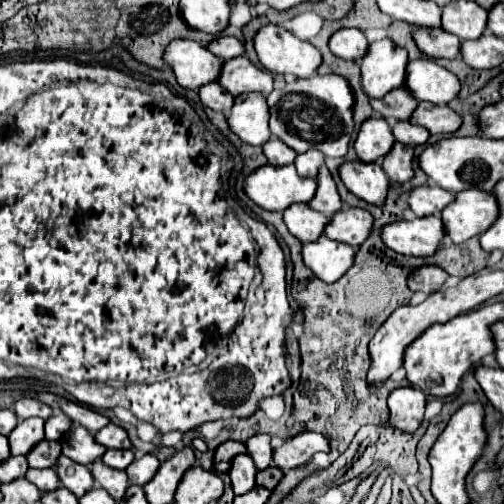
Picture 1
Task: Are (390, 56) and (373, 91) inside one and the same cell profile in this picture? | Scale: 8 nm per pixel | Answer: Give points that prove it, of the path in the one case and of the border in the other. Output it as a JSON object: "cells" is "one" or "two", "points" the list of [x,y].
{"cells":"one","points":[[376,73]]}

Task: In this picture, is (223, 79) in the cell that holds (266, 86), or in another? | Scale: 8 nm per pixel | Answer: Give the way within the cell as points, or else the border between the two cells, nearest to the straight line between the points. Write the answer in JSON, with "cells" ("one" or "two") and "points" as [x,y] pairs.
{"cells":"one","points":[[245,80]]}

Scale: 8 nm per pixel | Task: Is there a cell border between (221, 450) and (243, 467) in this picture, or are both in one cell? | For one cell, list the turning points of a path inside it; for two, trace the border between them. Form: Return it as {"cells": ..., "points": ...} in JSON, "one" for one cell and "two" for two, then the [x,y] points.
{"cells":"two","points":[[228,472],[230,470],[231,464],[233,464],[233,458],[235,456],[238,456],[240,453],[247,453]]}

